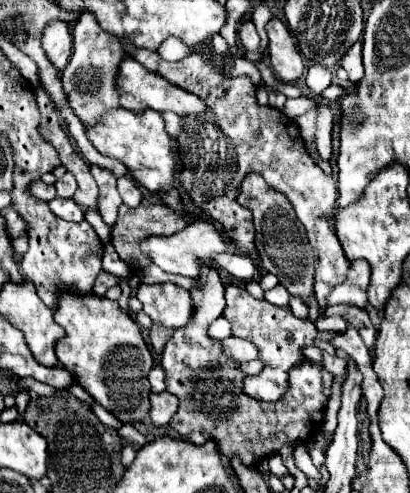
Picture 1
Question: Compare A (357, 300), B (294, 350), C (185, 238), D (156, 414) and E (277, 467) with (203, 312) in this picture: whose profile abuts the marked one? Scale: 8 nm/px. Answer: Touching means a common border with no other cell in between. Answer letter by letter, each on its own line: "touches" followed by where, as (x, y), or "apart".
A: apart
B: touches (280, 396)
C: touches (208, 268)
D: touches (178, 404)
E: touches (270, 454)

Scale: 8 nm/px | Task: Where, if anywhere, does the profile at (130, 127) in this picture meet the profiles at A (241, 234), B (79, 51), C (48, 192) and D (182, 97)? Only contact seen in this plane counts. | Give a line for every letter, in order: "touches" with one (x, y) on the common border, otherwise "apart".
A: touches (178, 162)
B: touches (102, 116)
C: apart
D: touches (140, 112)

